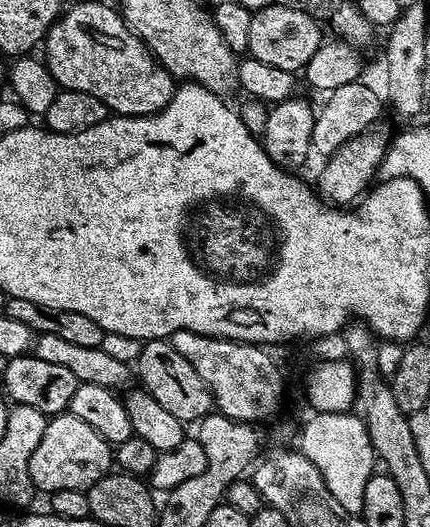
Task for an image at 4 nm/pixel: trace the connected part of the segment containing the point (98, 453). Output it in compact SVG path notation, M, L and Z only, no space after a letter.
M62 413L52 416L47 429L43 429L43 438L39 440L39 445L35 445L35 453L31 453L29 472L38 492L52 493L63 489L88 492L95 481L110 474L114 463L114 448L105 438L95 433L87 421L79 421L79 417Z

